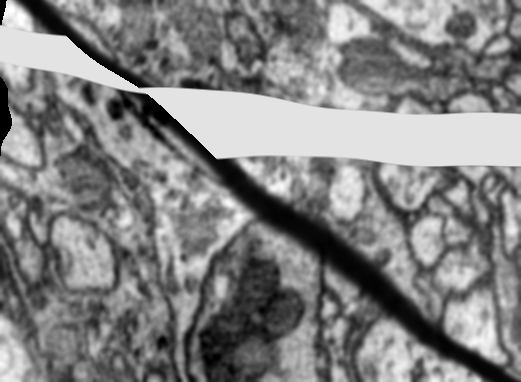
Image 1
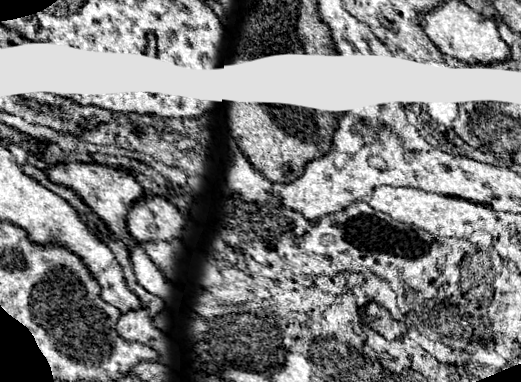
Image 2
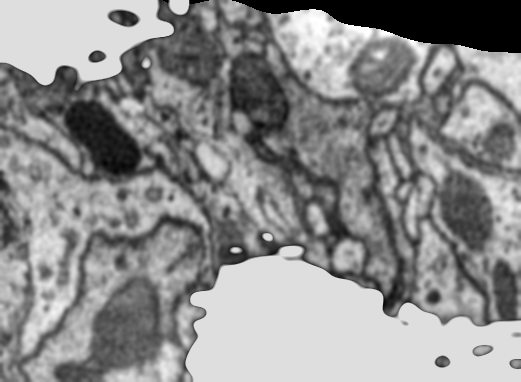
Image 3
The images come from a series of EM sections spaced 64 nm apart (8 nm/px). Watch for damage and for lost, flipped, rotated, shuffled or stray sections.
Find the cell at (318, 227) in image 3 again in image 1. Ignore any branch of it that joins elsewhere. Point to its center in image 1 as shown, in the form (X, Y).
(412, 183)

